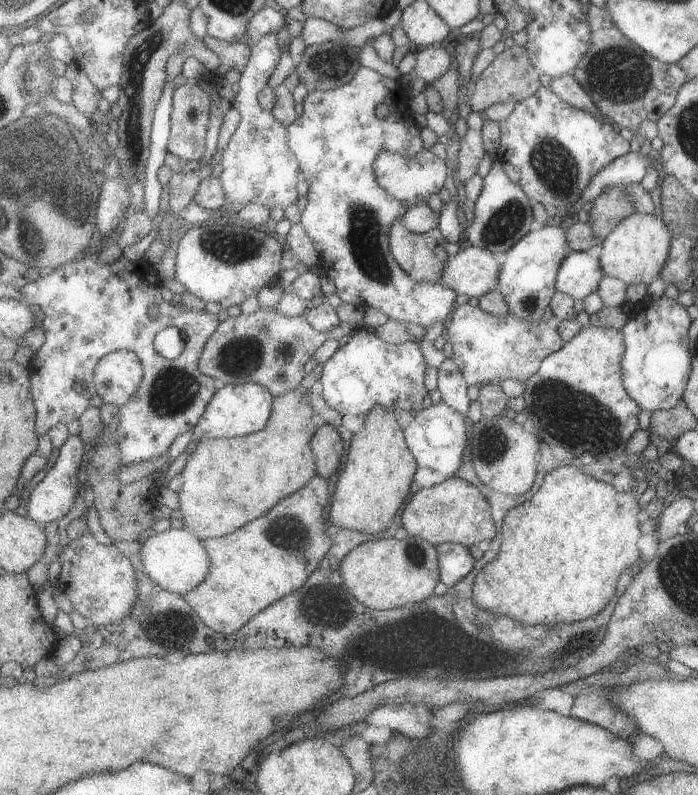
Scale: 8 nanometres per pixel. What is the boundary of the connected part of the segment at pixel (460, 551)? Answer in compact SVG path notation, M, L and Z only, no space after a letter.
M453 542L438 547L440 556L440 580L447 588L465 579L476 568L477 560L467 546Z

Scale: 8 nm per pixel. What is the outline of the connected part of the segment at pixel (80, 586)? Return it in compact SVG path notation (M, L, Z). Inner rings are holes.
M86 532L84 538L70 540L67 548L59 555L63 571L59 577L59 588L71 602L74 610L94 625L119 624L133 612L139 600L137 572L131 560L117 546L99 544L95 536Z

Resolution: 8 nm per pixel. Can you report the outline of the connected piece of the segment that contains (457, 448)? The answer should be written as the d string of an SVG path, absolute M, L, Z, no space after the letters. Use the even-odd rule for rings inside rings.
M444 401L411 413L411 420L404 426L404 434L419 467L437 470L447 479L453 477L453 474L463 465L464 450L469 445L465 417Z

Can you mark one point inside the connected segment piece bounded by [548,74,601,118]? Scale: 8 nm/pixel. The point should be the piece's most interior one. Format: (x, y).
(568, 88)

